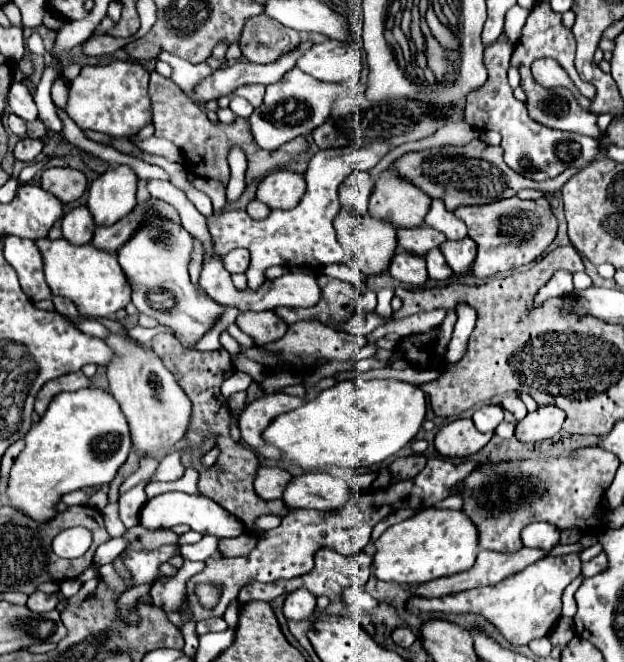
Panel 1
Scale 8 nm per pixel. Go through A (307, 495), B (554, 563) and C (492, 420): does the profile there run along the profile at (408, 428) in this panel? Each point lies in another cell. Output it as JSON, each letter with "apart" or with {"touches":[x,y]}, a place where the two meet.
{"A":{"touches":[315,470]},"B":"apart","C":"apart"}

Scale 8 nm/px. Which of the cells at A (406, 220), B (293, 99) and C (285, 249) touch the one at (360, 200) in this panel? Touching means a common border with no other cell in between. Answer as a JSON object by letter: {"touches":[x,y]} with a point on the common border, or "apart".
{"A":{"touches":[370,195]},"B":"apart","C":{"touches":[345,179]}}

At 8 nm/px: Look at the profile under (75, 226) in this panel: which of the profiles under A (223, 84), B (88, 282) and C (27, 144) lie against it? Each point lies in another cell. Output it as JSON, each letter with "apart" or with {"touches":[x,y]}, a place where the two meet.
{"A":"apart","B":{"touches":[74,243]},"C":"apart"}

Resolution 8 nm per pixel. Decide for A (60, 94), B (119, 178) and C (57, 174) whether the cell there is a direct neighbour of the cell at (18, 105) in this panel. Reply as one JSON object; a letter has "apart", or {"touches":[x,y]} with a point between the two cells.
{"A":"apart","B":"apart","C":"apart"}

